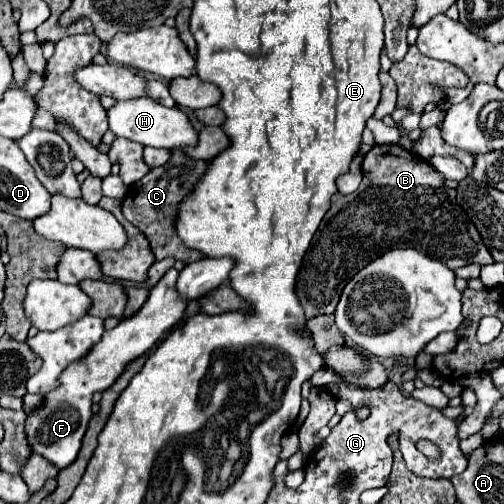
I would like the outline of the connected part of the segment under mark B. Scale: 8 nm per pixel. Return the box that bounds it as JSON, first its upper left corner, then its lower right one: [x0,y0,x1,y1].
[297,144,493,318]

